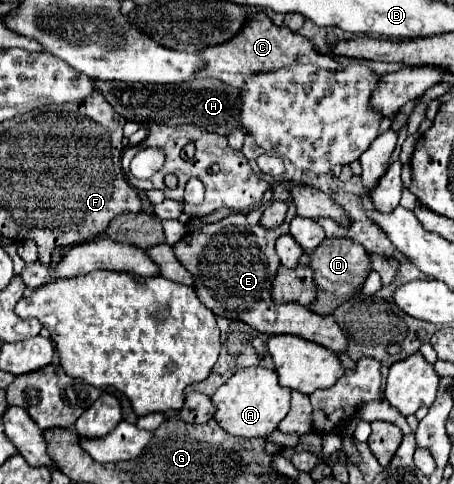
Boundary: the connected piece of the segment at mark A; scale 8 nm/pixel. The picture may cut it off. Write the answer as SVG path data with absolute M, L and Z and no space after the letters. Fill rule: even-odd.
M248 367L240 369L230 377L214 395L212 401L216 405L214 419L218 425L236 437L266 437L278 429L280 421L286 417L290 409L290 389L280 387L276 371L266 367Z

